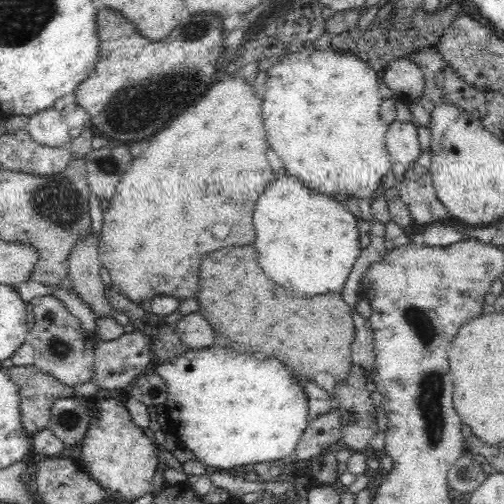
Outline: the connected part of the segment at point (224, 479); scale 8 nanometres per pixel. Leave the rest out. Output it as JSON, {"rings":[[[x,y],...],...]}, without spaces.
{"rings":[[[213,470],[209,471],[207,475],[215,487],[226,489],[232,499],[237,499],[247,493],[266,491],[272,491],[276,496],[284,497],[285,492],[292,488],[292,483],[286,480],[282,482],[253,482],[245,479],[242,472],[230,474],[230,472]]]}

